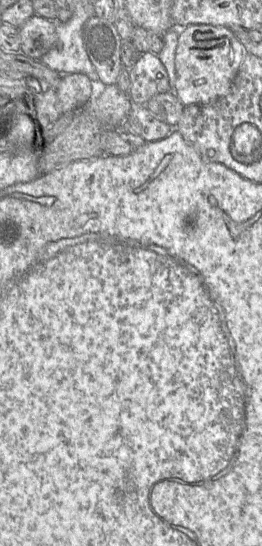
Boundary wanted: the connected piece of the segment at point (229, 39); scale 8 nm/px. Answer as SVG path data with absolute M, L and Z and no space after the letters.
M189 25L179 29L175 66L177 79L173 91L184 106L209 104L225 96L245 57L244 46L231 28L214 25Z

